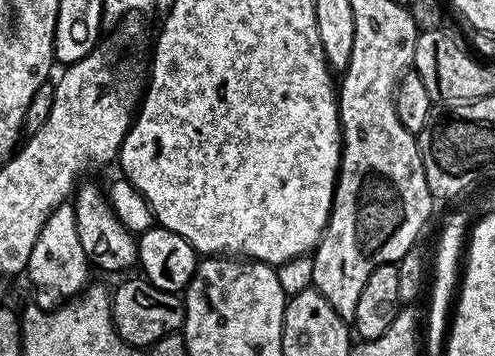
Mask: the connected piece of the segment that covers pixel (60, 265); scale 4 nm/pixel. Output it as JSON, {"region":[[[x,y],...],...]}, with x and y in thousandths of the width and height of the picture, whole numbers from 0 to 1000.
{"region":[[[131,565],[105,590],[101,610],[93,610],[85,654],[77,654],[77,677],[69,677],[69,711],[61,711],[53,775],[65,792],[67,812],[91,840],[87,848],[105,857],[160,831],[180,792],[178,761],[182,742],[158,677],[152,587],[143,567]]]}

